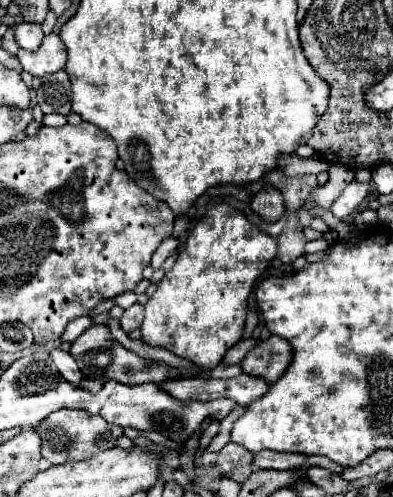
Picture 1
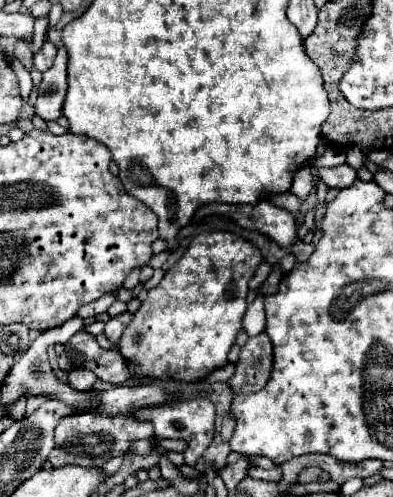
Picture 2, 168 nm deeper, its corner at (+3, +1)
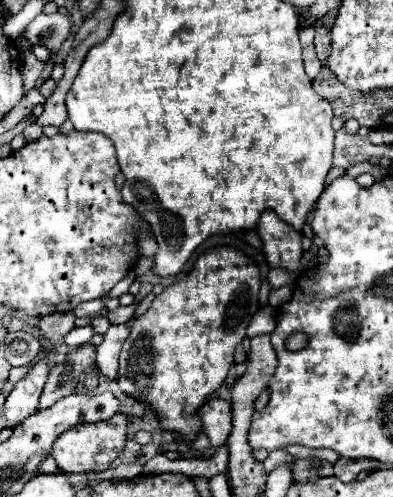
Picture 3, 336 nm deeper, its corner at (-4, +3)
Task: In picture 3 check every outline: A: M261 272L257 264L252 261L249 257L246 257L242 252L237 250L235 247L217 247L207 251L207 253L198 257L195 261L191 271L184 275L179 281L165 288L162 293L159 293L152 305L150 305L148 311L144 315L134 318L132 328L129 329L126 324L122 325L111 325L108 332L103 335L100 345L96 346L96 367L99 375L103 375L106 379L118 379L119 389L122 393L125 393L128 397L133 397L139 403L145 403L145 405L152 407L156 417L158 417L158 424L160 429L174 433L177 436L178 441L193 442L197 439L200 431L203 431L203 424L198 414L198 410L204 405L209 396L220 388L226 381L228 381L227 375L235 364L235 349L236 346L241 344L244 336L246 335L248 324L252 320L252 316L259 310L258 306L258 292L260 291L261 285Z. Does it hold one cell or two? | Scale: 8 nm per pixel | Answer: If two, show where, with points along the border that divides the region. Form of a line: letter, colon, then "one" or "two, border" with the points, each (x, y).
A: two, border (130, 329), (118, 355), (117, 377)

